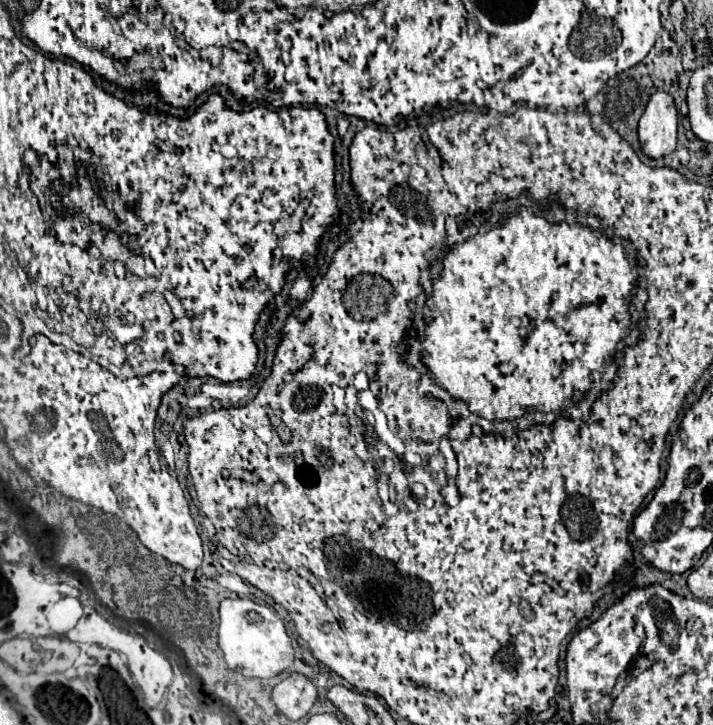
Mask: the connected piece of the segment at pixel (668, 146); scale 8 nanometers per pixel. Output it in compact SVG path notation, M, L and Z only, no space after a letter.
M664 91L654 93L638 121L638 141L642 153L650 159L670 155L676 149L676 129L678 111L672 95Z

